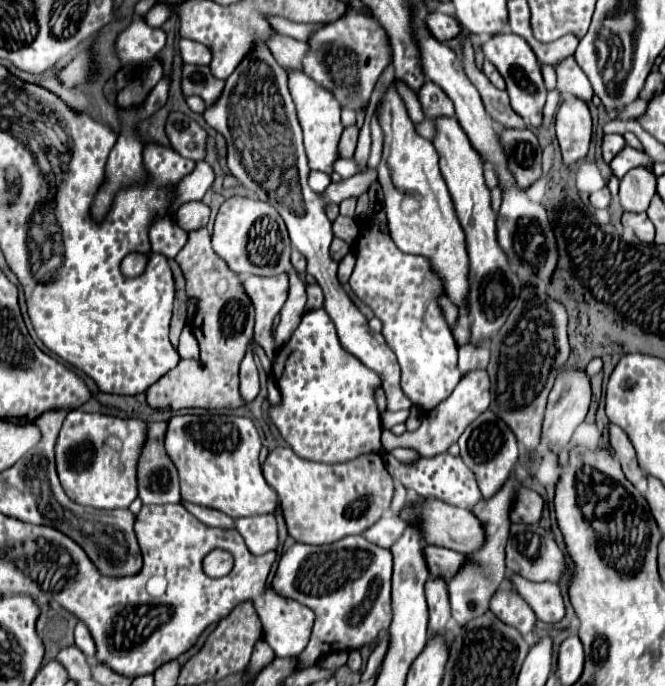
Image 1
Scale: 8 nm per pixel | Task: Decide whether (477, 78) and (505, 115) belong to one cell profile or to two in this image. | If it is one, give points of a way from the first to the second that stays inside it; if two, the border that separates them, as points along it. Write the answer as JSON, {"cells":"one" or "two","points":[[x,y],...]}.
{"cells":"one","points":[[494,95]]}

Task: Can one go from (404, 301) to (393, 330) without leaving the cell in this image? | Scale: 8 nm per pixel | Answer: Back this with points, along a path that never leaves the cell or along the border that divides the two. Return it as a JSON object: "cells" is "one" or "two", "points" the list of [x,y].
{"cells":"one","points":[[396,327]]}

